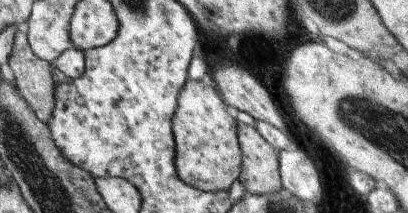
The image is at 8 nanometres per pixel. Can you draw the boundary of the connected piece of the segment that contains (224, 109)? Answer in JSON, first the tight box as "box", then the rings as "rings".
{"box":[170,80,240,192],"rings":[[[189,80],[185,81],[185,84],[180,89],[178,97],[176,99],[176,109],[170,119],[170,129],[174,140],[174,171],[176,171],[176,177],[187,183],[190,187],[195,187],[197,190],[203,192],[226,192],[227,189],[238,179],[240,173],[240,149],[238,149],[238,141],[236,141],[236,120],[231,116],[232,111],[229,107],[220,99],[220,95],[214,91],[213,87],[206,87],[200,80]]]}

